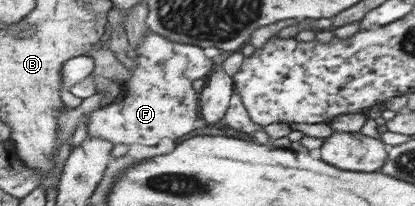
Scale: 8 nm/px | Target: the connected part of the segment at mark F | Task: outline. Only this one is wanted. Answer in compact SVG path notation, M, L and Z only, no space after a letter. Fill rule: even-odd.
M151 29L139 44L136 53L138 54L134 59L136 69L131 72L131 79L126 84L121 84L119 95L110 104L92 110L82 119L87 121L88 135L105 138L105 140L113 142L114 145L154 146L161 143L161 139L176 140L195 131L201 111L199 111L199 91L193 89L193 83L197 79L207 80L207 75L213 69L213 59L207 58L205 49L200 45L177 43Z

